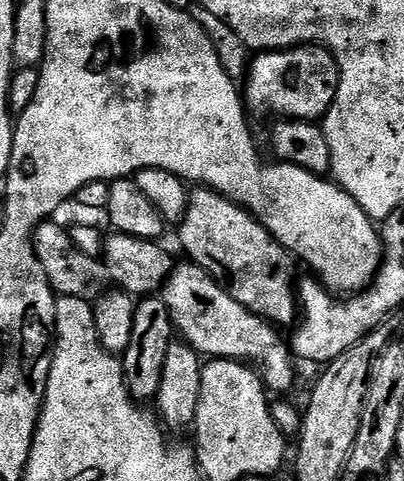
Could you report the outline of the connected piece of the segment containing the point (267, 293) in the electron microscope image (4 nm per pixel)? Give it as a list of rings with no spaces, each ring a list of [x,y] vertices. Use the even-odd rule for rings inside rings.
[[[197,187],[188,194],[179,228],[181,249],[189,256],[186,258],[218,281],[235,303],[247,307],[247,311],[274,327],[292,326],[298,320],[299,293],[295,281],[293,285],[294,262],[252,213],[211,188]]]

